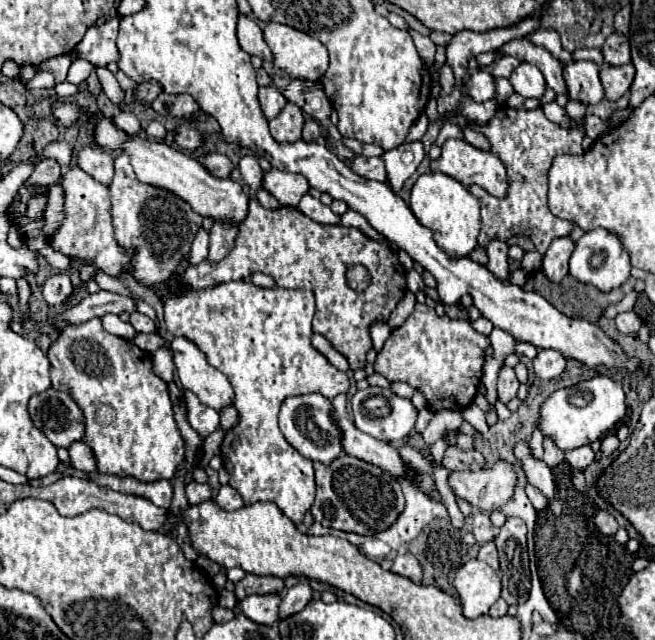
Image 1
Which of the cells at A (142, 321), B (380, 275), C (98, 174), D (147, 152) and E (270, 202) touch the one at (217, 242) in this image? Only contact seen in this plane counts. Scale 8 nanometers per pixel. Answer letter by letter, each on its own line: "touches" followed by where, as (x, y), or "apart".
A: apart
B: touches (230, 251)
C: apart
D: touches (227, 219)
E: apart

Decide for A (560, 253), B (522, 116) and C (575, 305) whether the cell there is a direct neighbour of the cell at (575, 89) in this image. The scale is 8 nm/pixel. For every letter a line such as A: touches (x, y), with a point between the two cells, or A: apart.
A: apart
B: apart
C: apart

